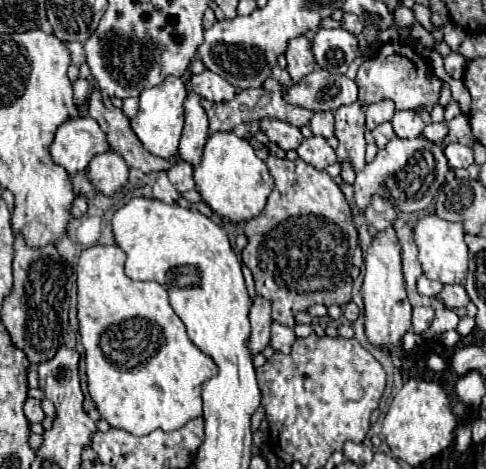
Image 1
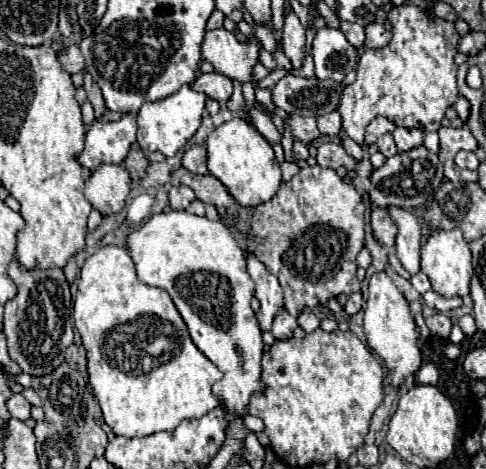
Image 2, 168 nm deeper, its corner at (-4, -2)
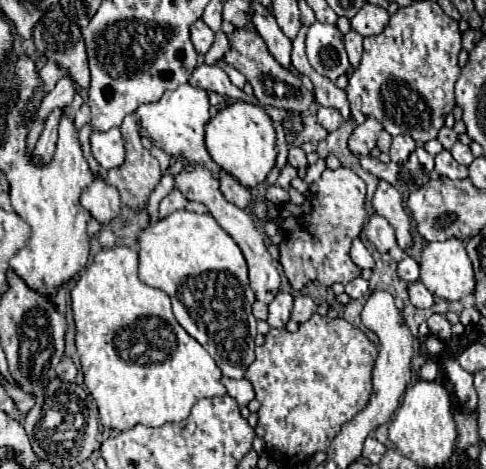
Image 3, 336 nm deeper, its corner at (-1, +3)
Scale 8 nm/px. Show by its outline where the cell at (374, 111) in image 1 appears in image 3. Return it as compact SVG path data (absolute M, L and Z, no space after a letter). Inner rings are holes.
M374 117L366 119L362 125L356 125L356 129L352 131L350 141L348 141L350 151L354 155L366 155L366 153L370 153L376 147L376 135L380 131L382 131L382 125Z

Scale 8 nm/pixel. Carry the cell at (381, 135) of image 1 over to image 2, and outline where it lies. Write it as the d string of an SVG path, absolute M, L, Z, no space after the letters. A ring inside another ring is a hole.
M391 134L381 136L381 138L377 140L377 148L379 148L379 152L381 152L381 154L385 154L387 158L397 154L397 146L395 146L395 142L393 142L393 136L391 136Z

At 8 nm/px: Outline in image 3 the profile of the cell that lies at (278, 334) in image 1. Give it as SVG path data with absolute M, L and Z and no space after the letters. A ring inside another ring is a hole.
M278 293L274 297L274 301L268 305L270 307L270 315L268 315L268 323L270 327L286 327L288 319L290 319L290 313L292 313L292 303L294 303L294 297L290 293Z

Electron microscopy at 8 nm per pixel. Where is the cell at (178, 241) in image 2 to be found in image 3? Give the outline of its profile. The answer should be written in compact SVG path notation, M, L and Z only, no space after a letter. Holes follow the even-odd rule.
M182 209L164 219L152 221L146 229L142 229L138 233L138 245L140 281L168 293L168 297L172 299L172 311L176 321L210 353L210 357L222 369L224 377L244 379L246 369L254 361L256 319L252 315L252 303L256 301L256 297L248 285L246 259L240 247L234 243L234 239L216 223L216 219L210 213L198 215Z

